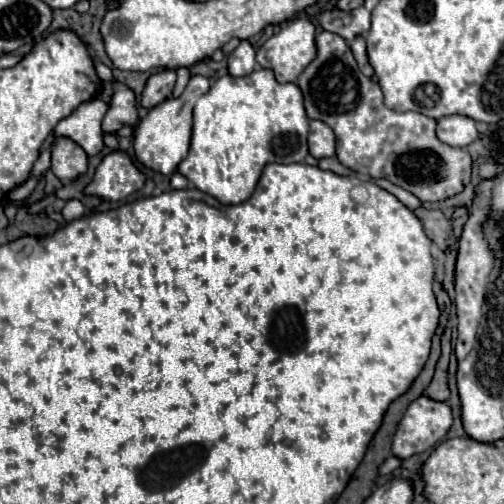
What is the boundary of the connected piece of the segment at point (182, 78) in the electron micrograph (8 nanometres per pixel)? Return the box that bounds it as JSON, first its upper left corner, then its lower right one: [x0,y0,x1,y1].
[174,68,190,98]

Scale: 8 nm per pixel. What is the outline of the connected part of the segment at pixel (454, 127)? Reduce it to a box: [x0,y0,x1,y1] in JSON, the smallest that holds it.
[436,114,478,148]

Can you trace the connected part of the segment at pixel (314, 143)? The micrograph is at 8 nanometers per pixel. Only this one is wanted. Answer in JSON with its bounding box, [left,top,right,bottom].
[308,120,334,158]

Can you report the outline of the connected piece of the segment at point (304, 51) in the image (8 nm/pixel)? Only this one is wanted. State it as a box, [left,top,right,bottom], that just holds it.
[256,18,314,82]

